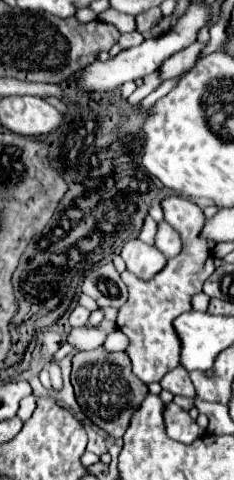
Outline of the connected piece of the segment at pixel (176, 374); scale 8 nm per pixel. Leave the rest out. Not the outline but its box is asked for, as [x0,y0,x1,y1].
[160,365,196,397]

